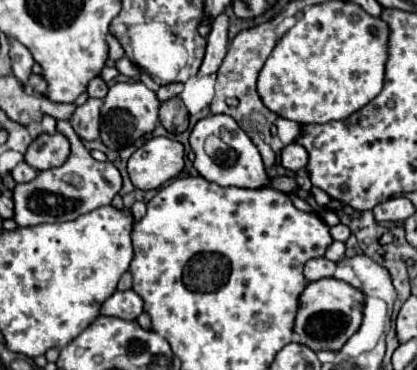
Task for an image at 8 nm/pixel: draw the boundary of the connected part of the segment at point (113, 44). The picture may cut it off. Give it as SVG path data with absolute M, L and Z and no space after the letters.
M108 34L108 36L106 36L106 44L108 44L108 58L110 58L112 62L124 56L122 46L118 44L118 40L114 40L114 36L110 36L110 34Z

